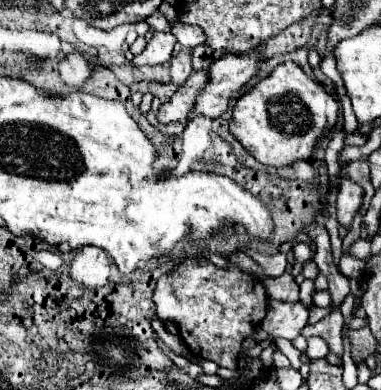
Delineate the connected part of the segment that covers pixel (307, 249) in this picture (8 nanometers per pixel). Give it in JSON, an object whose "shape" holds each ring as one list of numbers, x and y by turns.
{"shape":[[295,244,293,246,293,252,295,252,295,266,293,266,293,276,297,276,301,273,301,268,307,260,313,258,315,254,315,246,313,244]]}

